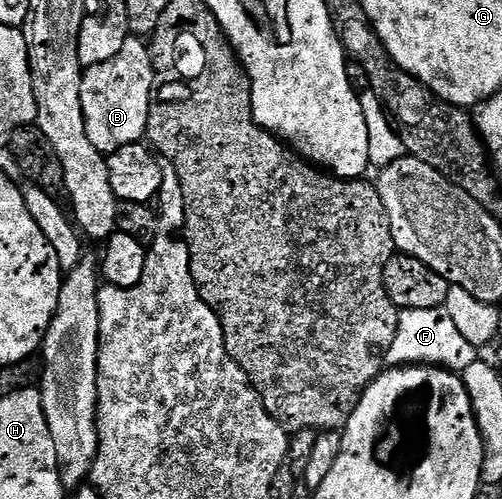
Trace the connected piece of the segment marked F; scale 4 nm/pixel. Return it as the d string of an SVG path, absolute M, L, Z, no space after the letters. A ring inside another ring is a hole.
M444 308L403 309L397 315L395 343L391 343L391 351L387 351L385 359L393 367L440 367L450 371L462 371L479 360L479 349L478 346L467 343L463 335L459 335L459 330L455 328L451 315L447 315Z

